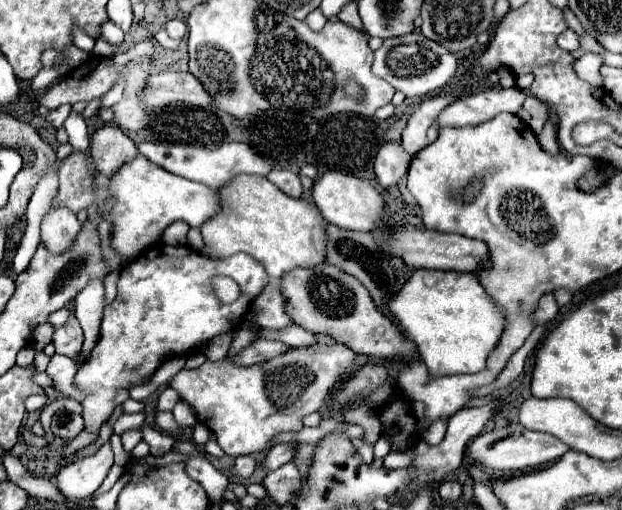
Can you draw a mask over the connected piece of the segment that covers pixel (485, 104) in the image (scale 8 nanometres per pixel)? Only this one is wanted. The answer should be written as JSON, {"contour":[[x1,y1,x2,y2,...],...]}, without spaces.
{"contour":[[492,87,484,89,480,93,470,93,452,105,448,105,440,115,438,123,446,127,464,127,464,125,478,125,482,121,492,119,494,115,506,111,506,113,518,113,522,103,526,99,526,93,510,87]]}

